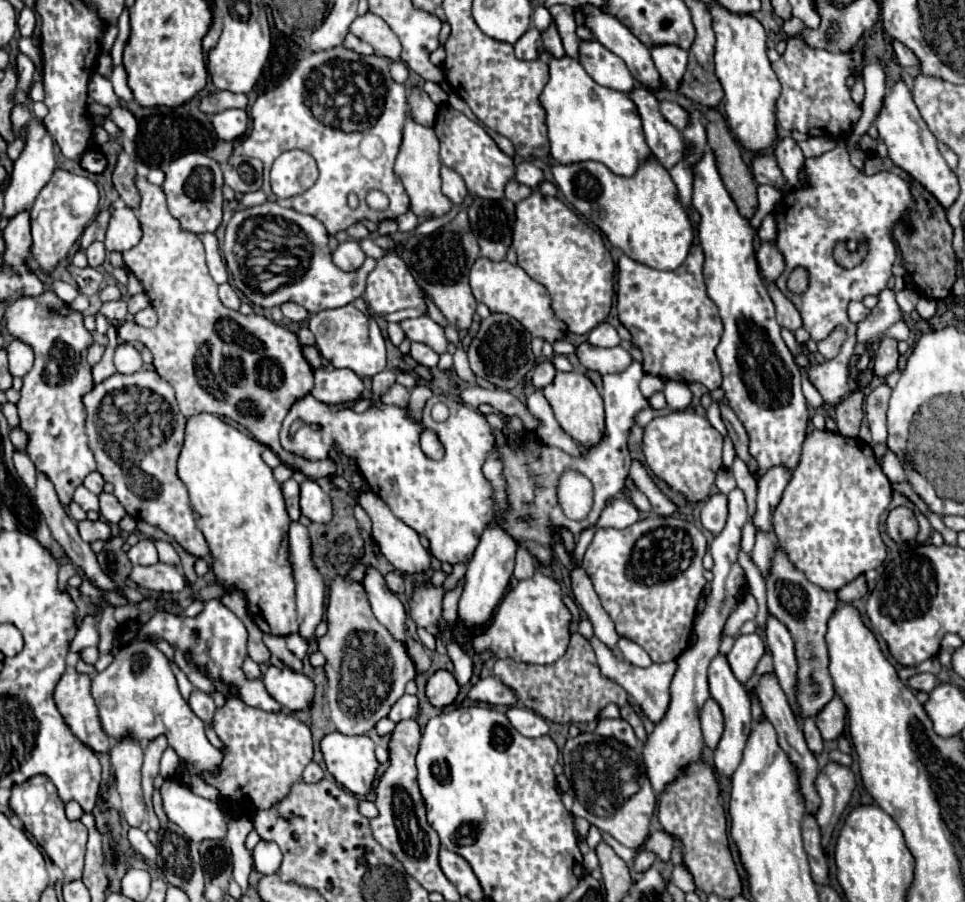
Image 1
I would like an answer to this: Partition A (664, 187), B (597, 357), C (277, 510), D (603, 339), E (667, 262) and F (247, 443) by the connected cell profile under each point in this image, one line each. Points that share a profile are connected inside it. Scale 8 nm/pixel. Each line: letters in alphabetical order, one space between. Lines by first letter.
A E
B
C F
D

